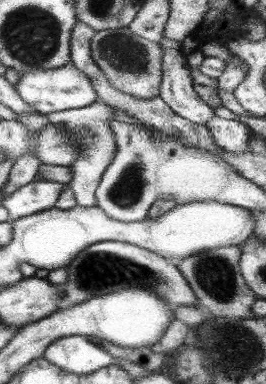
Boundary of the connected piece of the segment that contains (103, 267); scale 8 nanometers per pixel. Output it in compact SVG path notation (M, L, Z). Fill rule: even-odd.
M96 242L88 246L67 267L68 281L61 285L64 292L64 306L70 307L86 302L90 297L122 290L122 288L142 288L164 298L172 307L197 306L196 295L188 285L180 270L168 260L150 250L130 245L126 242Z

